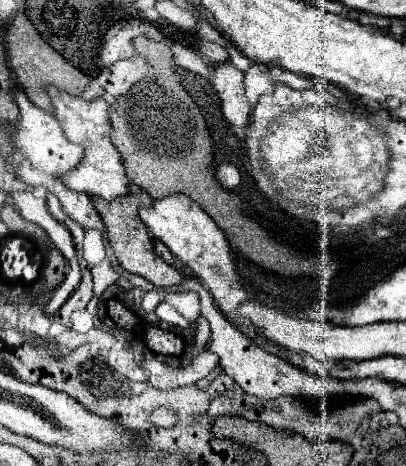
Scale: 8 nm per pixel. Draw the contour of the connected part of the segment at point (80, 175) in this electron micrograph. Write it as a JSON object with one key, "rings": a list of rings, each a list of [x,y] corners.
{"rings":[[[51,86],[47,90],[49,90],[51,102],[55,106],[55,118],[59,120],[67,138],[85,148],[83,162],[75,170],[71,170],[63,176],[65,186],[75,190],[75,192],[87,192],[91,196],[103,196],[109,202],[115,200],[117,196],[125,196],[129,192],[129,178],[125,174],[123,158],[111,142],[111,132],[113,132],[111,122],[109,122],[111,104],[105,98],[97,98],[91,102],[87,102],[83,98],[75,98],[75,96],[59,90],[57,86]]]}

